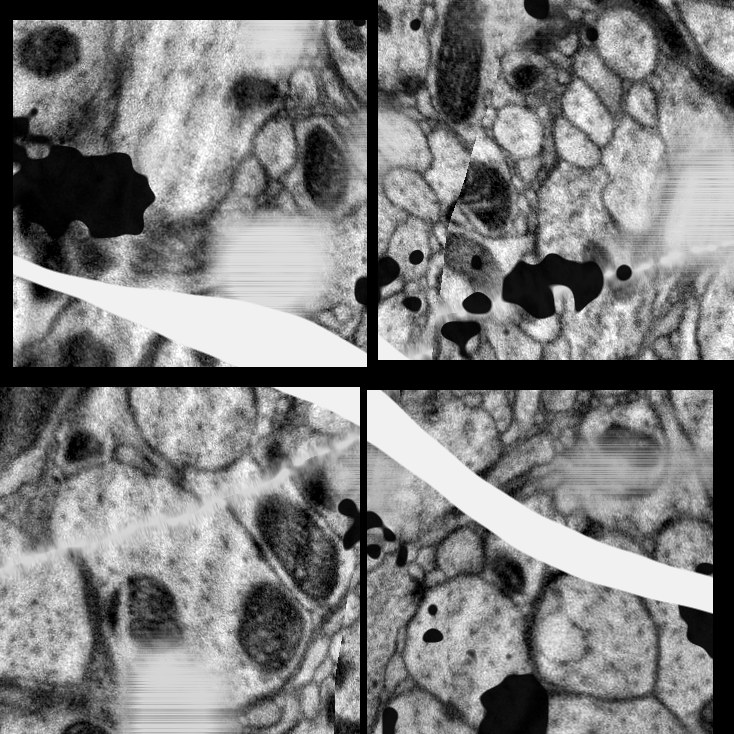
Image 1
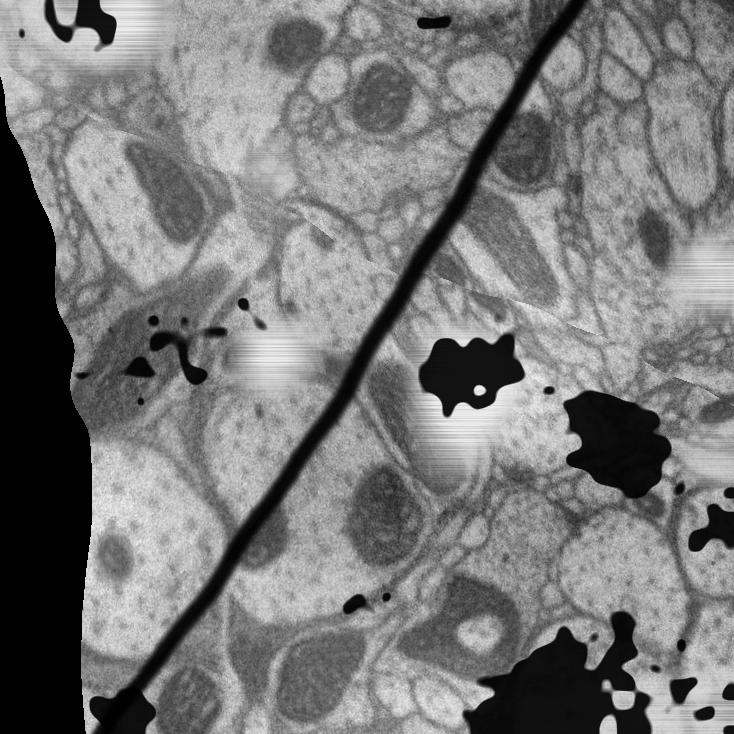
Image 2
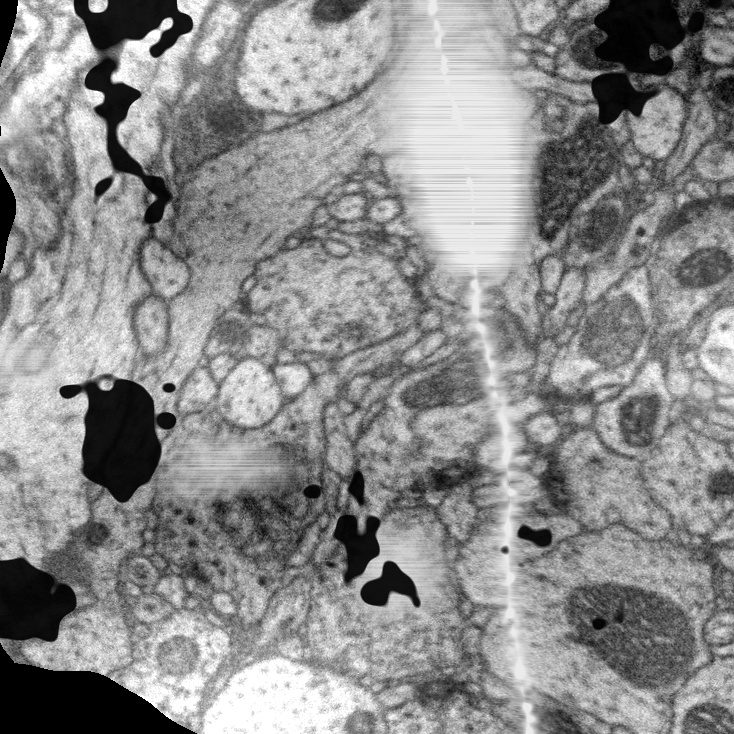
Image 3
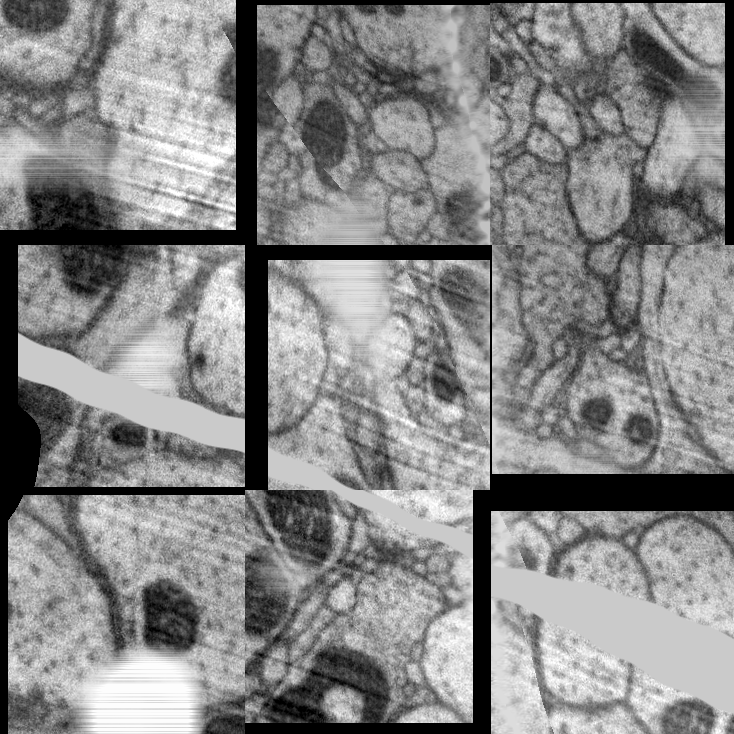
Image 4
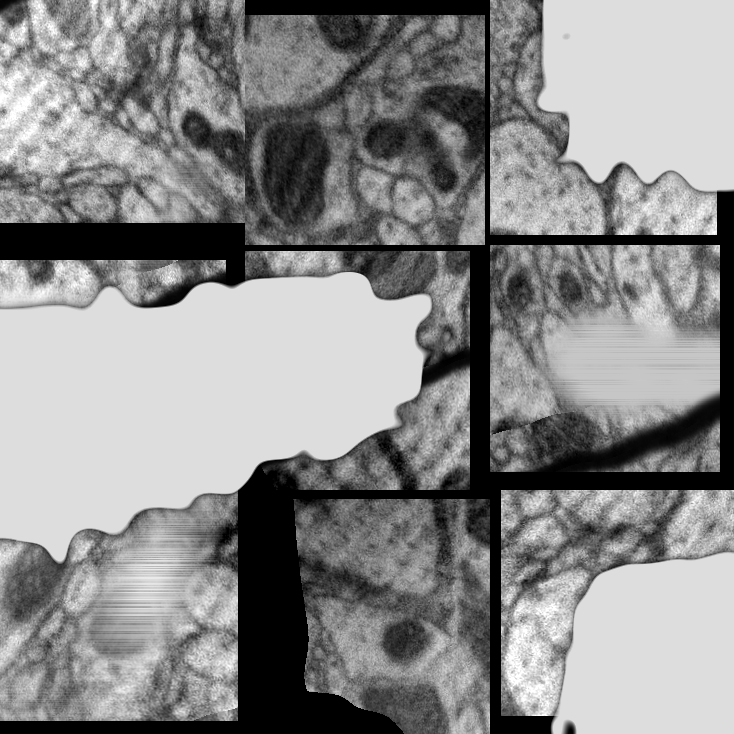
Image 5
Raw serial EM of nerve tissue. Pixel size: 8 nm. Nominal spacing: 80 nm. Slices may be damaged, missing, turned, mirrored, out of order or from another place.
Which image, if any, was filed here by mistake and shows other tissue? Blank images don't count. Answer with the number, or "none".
3

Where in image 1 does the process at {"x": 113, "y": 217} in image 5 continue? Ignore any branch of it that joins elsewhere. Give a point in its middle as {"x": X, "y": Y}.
{"x": 459, "y": 554}

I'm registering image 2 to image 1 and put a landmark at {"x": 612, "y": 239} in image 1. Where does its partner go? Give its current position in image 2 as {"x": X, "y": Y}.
{"x": 670, "y": 200}

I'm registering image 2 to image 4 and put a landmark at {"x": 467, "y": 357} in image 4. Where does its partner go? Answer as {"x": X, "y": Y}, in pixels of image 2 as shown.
{"x": 488, "y": 273}

